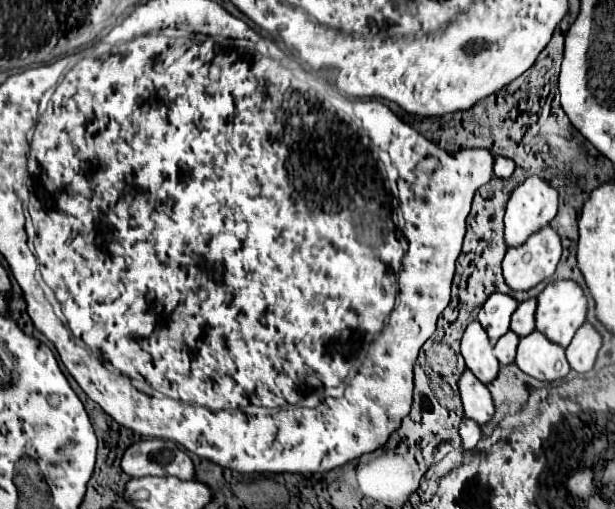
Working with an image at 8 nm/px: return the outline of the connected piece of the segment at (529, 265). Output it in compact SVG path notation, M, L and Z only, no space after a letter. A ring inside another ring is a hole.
M549 225L529 237L523 247L509 249L503 259L503 279L511 291L525 291L549 279L561 257L561 239Z

